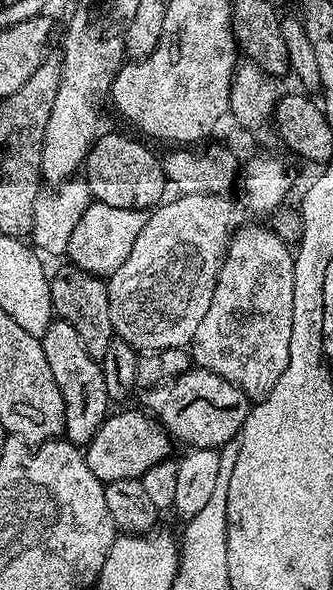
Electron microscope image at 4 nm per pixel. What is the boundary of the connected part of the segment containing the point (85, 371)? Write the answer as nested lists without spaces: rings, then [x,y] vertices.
[[[54,318],[44,335],[40,336],[40,341],[43,345],[43,353],[47,353],[47,365],[51,365],[55,385],[59,385],[59,389],[63,393],[65,402],[64,438],[71,443],[88,445],[111,411],[107,381],[103,381],[100,362],[93,359],[91,353],[87,353],[87,349],[83,349],[83,341],[79,337],[79,333],[75,333],[75,328],[67,325],[67,321],[62,319]]]

